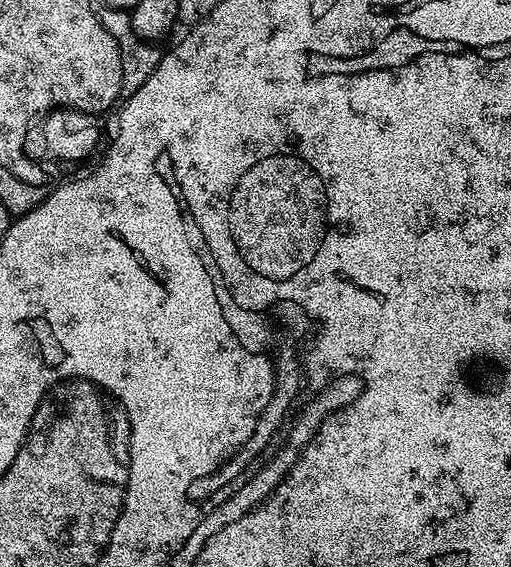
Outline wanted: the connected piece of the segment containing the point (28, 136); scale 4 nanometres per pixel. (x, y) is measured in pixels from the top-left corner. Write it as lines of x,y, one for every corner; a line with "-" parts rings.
55,103
34,117
32,124
23,131
19,152
22,159
27,159
27,163
31,163
31,167
36,167
39,175
43,175
39,185
50,188
80,173
90,172
98,164
105,154
103,126
112,111
111,106
87,110
87,106
76,106
75,103

